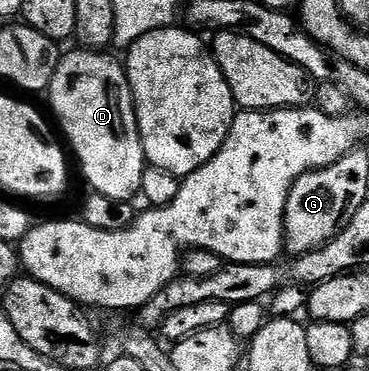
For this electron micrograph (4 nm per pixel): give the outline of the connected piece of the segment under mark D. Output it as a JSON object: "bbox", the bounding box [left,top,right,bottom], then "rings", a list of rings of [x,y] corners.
{"bbox":[49,51,145,201],"rings":[[[78,51],[79,53],[71,53],[68,55],[60,56],[59,58],[59,66],[57,67],[57,71],[53,75],[53,79],[51,80],[51,88],[49,90],[49,96],[51,96],[51,109],[53,112],[56,113],[57,116],[59,116],[59,125],[61,128],[63,128],[63,133],[65,136],[67,136],[66,144],[69,146],[71,144],[70,152],[73,154],[75,152],[75,157],[77,160],[79,160],[79,165],[81,168],[83,168],[83,177],[85,180],[88,181],[89,184],[91,184],[90,188],[94,190],[96,193],[100,193],[101,195],[109,195],[109,199],[117,199],[118,201],[131,201],[132,199],[138,198],[140,196],[141,190],[143,188],[143,171],[145,168],[145,158],[143,155],[143,144],[141,143],[141,135],[139,134],[139,124],[137,123],[137,119],[135,118],[135,100],[131,97],[131,85],[127,82],[127,71],[126,68],[122,64],[119,65],[117,62],[114,61],[111,57],[106,57],[108,54],[103,51]]]}

